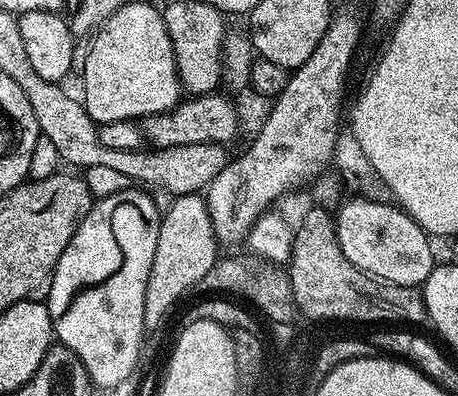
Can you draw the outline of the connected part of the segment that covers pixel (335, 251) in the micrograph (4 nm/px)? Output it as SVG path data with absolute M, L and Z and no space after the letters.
M311 207L302 214L297 228L291 238L291 255L289 258L289 272L293 292L298 293L299 303L307 313L316 317L365 317L365 299L357 299L359 293L367 283L363 283L363 271L359 270L341 251L341 243L337 239L335 218L323 207Z

